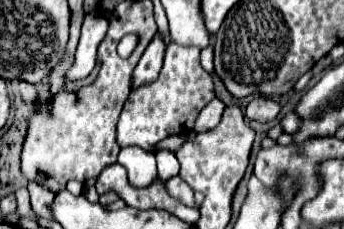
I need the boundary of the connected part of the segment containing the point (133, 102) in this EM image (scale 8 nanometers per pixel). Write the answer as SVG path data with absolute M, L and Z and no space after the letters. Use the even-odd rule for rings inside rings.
M171 42L165 50L165 60L161 74L155 82L143 84L133 90L123 106L117 124L117 144L119 146L141 146L143 150L155 152L155 146L171 136L185 136L193 129L199 112L215 98L213 78L199 64L199 48L179 46Z

